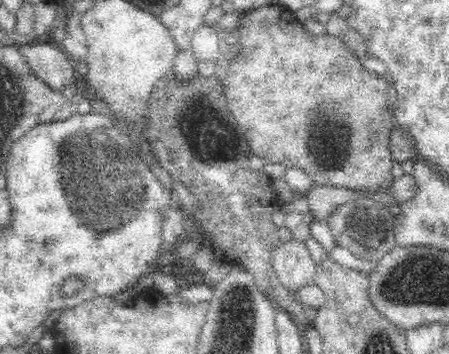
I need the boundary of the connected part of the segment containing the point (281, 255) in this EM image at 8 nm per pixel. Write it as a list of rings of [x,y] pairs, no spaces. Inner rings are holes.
[[[293,238],[280,242],[271,259],[280,282],[295,292],[300,286],[315,282],[317,265],[304,240]]]

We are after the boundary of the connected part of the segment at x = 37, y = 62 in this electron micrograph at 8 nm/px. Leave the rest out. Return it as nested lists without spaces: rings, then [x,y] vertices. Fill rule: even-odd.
[[[47,38],[32,44],[18,44],[16,50],[31,74],[55,91],[62,91],[67,85],[81,84],[79,75],[69,56],[59,45]]]

